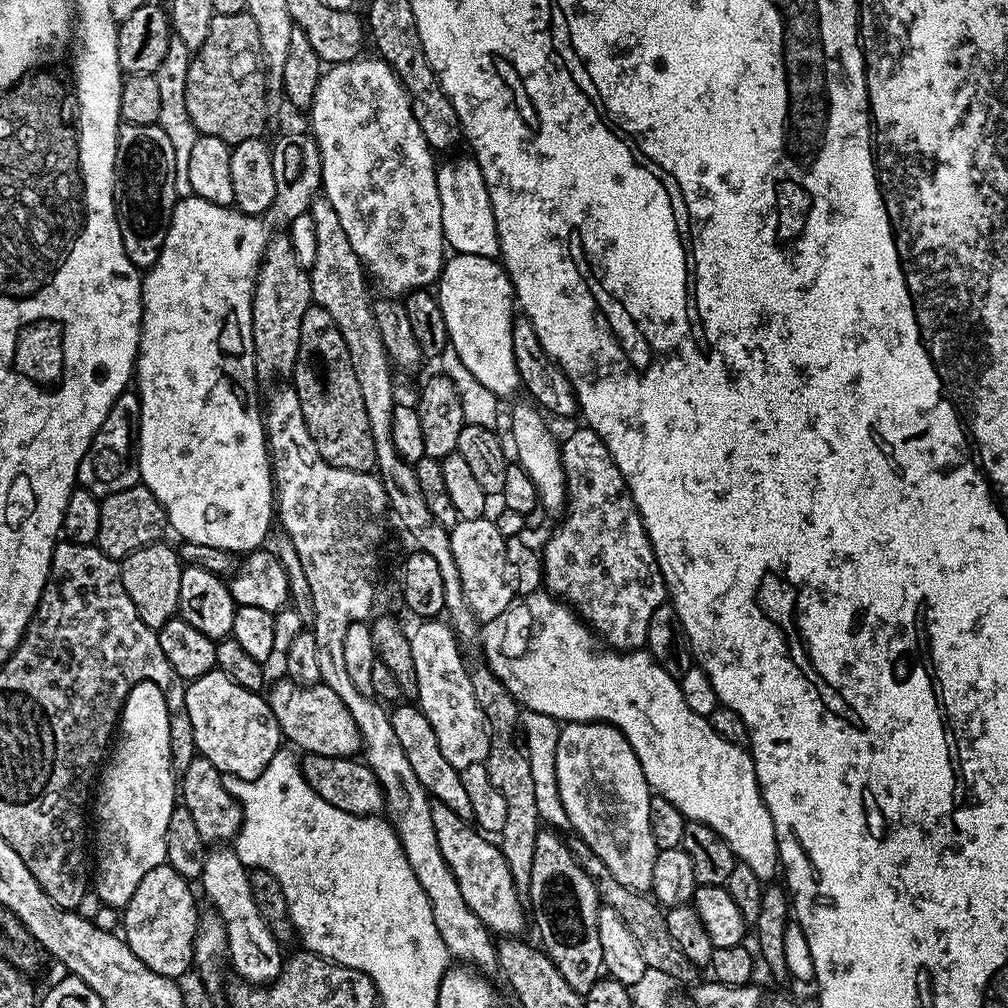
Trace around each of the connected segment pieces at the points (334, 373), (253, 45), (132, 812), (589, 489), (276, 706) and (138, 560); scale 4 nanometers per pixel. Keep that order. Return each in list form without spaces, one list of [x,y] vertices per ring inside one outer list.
[[[317,304],[302,314],[296,369],[292,371],[290,380],[298,394],[298,402],[302,402],[302,418],[306,418],[310,438],[314,438],[314,446],[318,446],[318,454],[322,454],[324,461],[346,470],[372,472],[376,467],[374,438],[366,418],[366,405],[362,403],[362,389],[358,387],[358,378],[354,378],[354,366],[350,366],[350,350],[346,350],[346,342],[342,342],[342,334],[338,326],[334,326],[334,318],[330,318],[330,313]]]
[[[245,10],[238,14],[213,15],[210,34],[206,42],[195,49],[190,70],[186,74],[186,110],[197,133],[210,138],[222,138],[229,146],[238,142],[254,140],[265,135],[264,123],[268,120],[268,82],[264,71],[262,42],[258,38],[258,26]]]
[[[143,680],[132,687],[124,708],[120,711],[118,736],[119,739],[115,741],[99,773],[98,791],[94,796],[96,844],[100,847],[100,857],[97,860],[95,857],[94,860],[94,889],[104,906],[122,910],[128,905],[130,898],[134,898],[138,882],[142,882],[142,878],[146,878],[146,874],[150,874],[154,866],[165,863],[170,816],[178,805],[178,776],[174,771],[170,750],[168,703],[164,697],[164,689],[159,684],[153,680]]]
[[[587,426],[579,427],[574,429],[560,444],[560,465],[564,471],[564,490],[566,493],[566,513],[568,512],[568,517],[553,530],[552,537],[545,542],[544,548],[542,547],[542,559],[544,562],[543,587],[551,595],[555,596],[557,600],[564,601],[576,613],[577,617],[583,620],[596,633],[597,637],[607,647],[615,648],[617,652],[635,652],[638,646],[647,645],[650,618],[654,618],[654,610],[658,610],[658,606],[666,603],[666,589],[664,587],[664,579],[662,578],[662,570],[656,561],[652,543],[640,517],[640,511],[636,509],[634,498],[630,494],[630,490],[626,486],[626,482],[622,478],[622,474],[618,470],[614,458],[610,454],[606,442],[602,442],[602,438],[594,429]]]
[[[281,678],[267,693],[268,705],[272,707],[283,739],[301,748],[301,753],[326,754],[327,756],[355,757],[362,745],[358,726],[350,718],[350,710],[325,684],[295,684],[293,680]]]
[[[168,542],[147,544],[124,557],[119,566],[122,586],[126,586],[126,594],[130,594],[130,602],[134,602],[134,610],[138,610],[138,618],[142,618],[146,626],[159,630],[174,619],[180,607],[184,568],[173,545]]]

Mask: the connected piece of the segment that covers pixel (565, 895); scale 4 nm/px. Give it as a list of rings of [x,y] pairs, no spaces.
[[[541,830],[538,834],[526,900],[536,911],[536,928],[540,931],[543,951],[554,962],[558,974],[566,978],[570,990],[583,994],[602,979],[604,972],[602,941],[598,938],[598,914],[602,905],[595,880],[589,878],[560,836],[563,835],[556,830]]]

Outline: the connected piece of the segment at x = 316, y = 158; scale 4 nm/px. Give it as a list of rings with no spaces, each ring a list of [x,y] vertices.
[[[288,132],[285,136],[278,137],[276,144],[274,140],[271,149],[274,178],[276,179],[276,197],[269,208],[261,216],[247,216],[245,212],[241,212],[235,207],[223,208],[214,202],[206,202],[206,198],[198,198],[193,195],[183,197],[176,203],[172,211],[172,227],[166,234],[162,254],[158,254],[158,262],[154,262],[154,266],[143,273],[140,286],[140,297],[144,309],[140,319],[140,354],[136,358],[134,369],[134,388],[140,397],[140,479],[164,507],[171,531],[176,531],[180,535],[178,537],[181,541],[218,547],[233,554],[257,551],[263,545],[260,543],[268,536],[268,527],[272,522],[274,524],[272,461],[264,431],[262,404],[261,401],[260,404],[256,401],[258,377],[256,375],[256,347],[252,337],[252,299],[256,289],[256,276],[260,273],[260,263],[264,261],[264,252],[274,233],[283,229],[299,215],[307,213],[322,188],[320,151],[316,145],[316,139],[311,134],[299,136],[296,132]]]

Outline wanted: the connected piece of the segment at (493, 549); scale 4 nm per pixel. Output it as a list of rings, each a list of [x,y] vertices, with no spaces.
[[[491,519],[457,520],[448,533],[450,550],[454,554],[454,566],[458,566],[458,578],[462,580],[462,590],[470,610],[474,610],[477,621],[487,622],[498,618],[506,606],[514,599],[512,585],[508,583],[506,566],[506,537]]]

